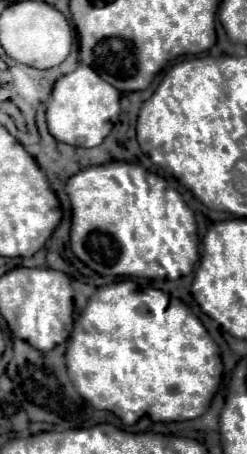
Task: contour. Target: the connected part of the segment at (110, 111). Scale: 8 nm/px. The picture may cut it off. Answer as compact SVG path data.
M78 66L74 72L56 80L52 98L46 110L46 124L50 134L64 144L94 148L110 134L120 116L120 92L104 82L90 66Z

